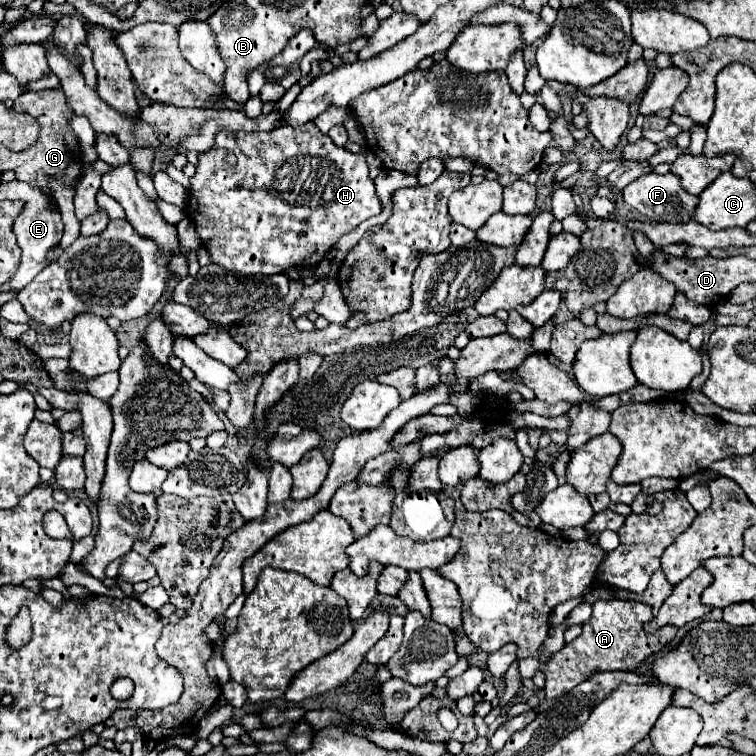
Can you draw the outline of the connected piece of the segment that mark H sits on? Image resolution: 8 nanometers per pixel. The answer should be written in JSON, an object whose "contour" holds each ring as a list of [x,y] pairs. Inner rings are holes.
{"contour":[[[309,121],[301,127],[277,127],[267,133],[253,131],[245,135],[241,131],[241,135],[233,135],[219,131],[217,143],[205,155],[199,155],[197,173],[191,177],[187,211],[211,263],[245,275],[275,275],[291,267],[313,267],[323,261],[339,237],[377,215],[381,203],[365,157],[337,147]]]}

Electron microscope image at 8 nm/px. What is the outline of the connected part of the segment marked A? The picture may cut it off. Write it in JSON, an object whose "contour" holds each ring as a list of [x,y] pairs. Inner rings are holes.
{"contour":[[[609,599],[609,601],[597,601],[593,603],[593,615],[587,623],[583,623],[581,635],[567,643],[561,651],[553,653],[549,661],[541,661],[539,657],[519,659],[519,673],[521,677],[533,677],[537,671],[545,675],[545,697],[557,699],[565,693],[569,693],[573,687],[589,679],[597,671],[631,671],[637,669],[637,665],[647,659],[649,655],[657,653],[663,645],[667,645],[677,629],[673,625],[661,627],[661,631],[645,633],[643,623],[647,623],[653,617],[651,607],[639,601],[621,601],[621,599]]]}

